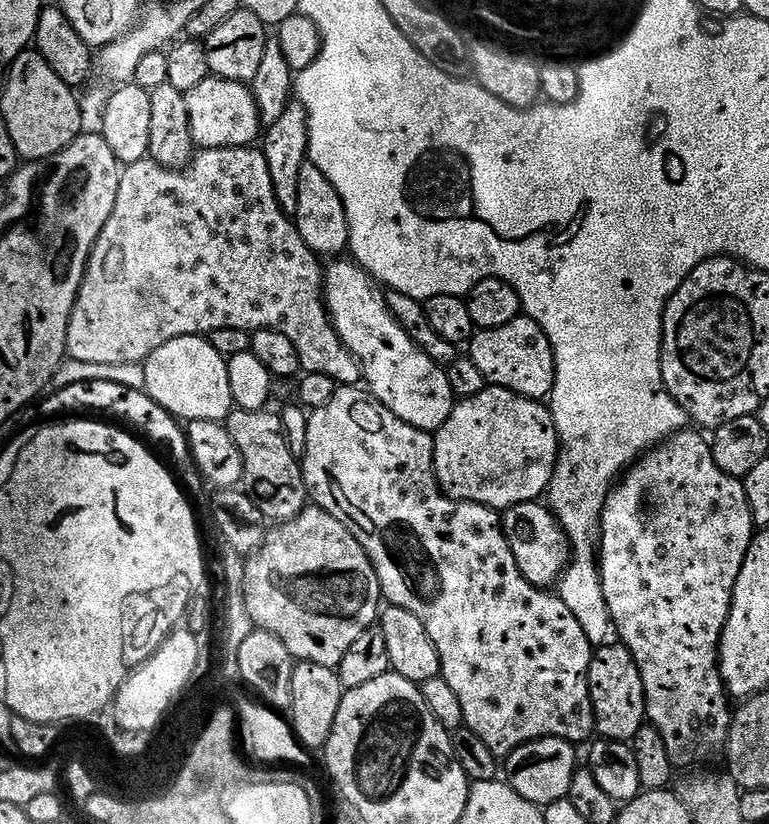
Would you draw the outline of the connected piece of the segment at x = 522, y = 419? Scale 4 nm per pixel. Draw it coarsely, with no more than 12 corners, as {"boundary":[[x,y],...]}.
{"boundary":[[488,386],[435,433],[449,500],[507,510],[547,493],[541,401]]}

